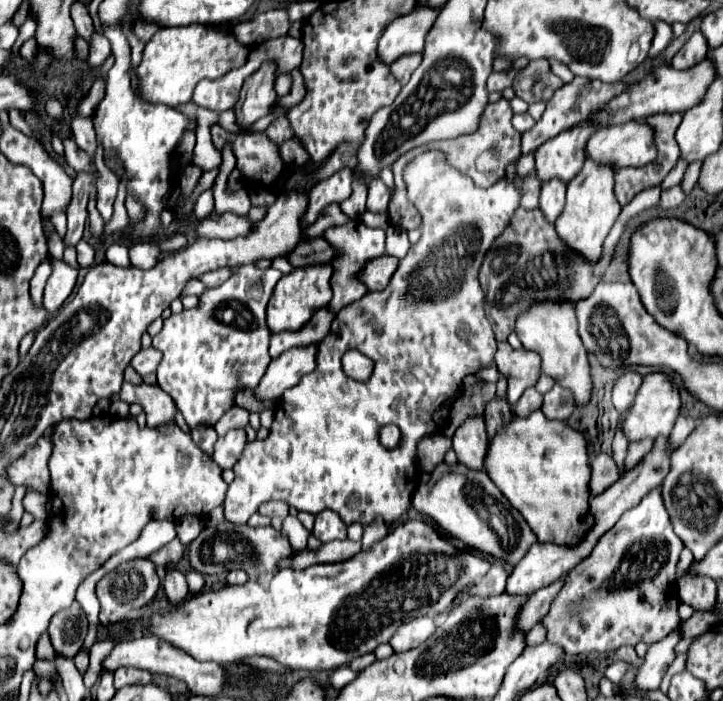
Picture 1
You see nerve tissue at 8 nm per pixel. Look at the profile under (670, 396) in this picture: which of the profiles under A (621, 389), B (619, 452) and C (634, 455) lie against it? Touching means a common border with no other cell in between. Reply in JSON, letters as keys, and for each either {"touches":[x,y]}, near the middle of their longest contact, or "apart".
{"A":{"touches":[636,393]},"B":{"touches":[623,431]},"C":{"touches":[642,440]}}

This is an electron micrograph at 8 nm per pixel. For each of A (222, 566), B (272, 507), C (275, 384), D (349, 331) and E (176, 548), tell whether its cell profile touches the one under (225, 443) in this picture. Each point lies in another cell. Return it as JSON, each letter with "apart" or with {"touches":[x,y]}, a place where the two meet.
{"A":"apart","B":"apart","C":"apart","D":{"touches":[240,456]},"E":"apart"}

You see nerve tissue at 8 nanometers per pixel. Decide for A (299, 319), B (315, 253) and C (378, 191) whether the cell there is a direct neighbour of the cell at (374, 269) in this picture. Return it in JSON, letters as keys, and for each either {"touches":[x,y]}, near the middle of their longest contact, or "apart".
{"A":"apart","B":"apart","C":"apart"}

